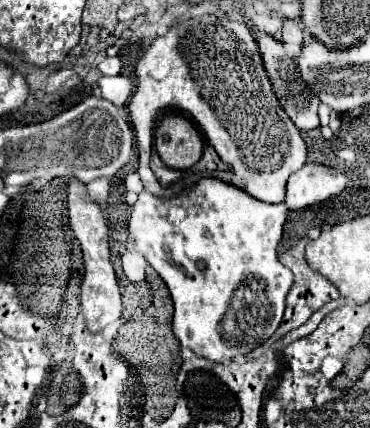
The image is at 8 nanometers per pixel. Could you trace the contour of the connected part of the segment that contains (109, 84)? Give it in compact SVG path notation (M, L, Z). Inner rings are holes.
M102 76L98 84L102 90L102 98L114 102L116 106L124 106L134 88L134 80L126 76Z

